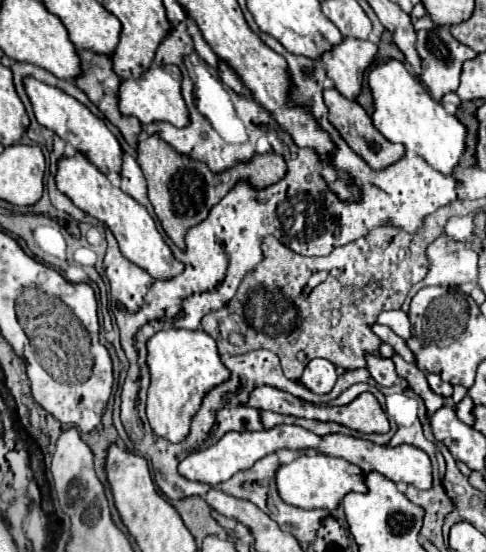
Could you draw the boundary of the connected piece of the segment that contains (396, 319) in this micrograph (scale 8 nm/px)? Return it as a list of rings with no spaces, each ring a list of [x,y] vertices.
[[[397,309],[397,311],[383,311],[379,317],[377,317],[377,321],[379,323],[383,323],[383,325],[387,325],[387,327],[391,327],[391,331],[395,331],[399,337],[403,337],[403,339],[407,339],[411,333],[411,325],[409,325],[409,319],[407,319],[407,315],[401,311],[401,309]]]

